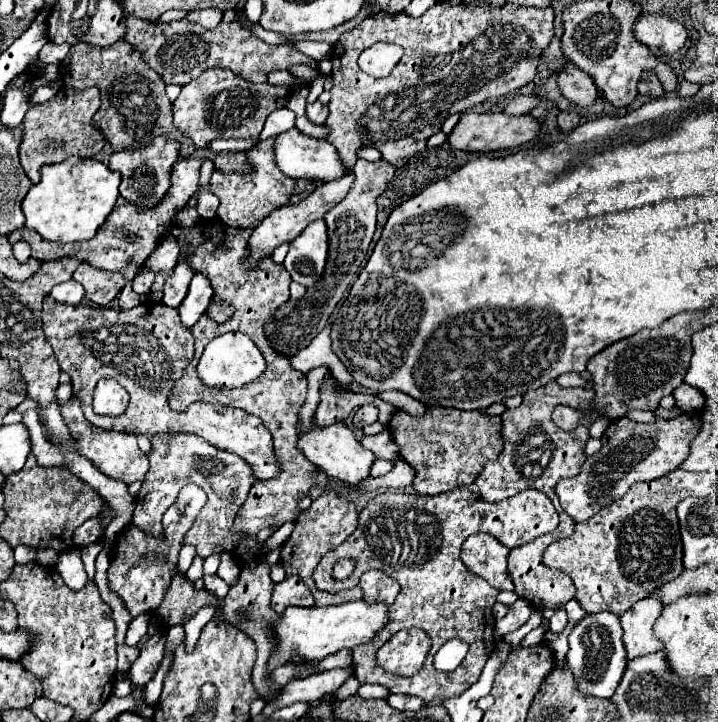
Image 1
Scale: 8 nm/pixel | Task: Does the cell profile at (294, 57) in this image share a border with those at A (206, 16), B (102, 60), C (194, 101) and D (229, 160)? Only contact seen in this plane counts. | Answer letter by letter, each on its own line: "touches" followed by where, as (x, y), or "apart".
A: touches (201, 25)
B: touches (145, 61)
C: touches (231, 72)
D: apart

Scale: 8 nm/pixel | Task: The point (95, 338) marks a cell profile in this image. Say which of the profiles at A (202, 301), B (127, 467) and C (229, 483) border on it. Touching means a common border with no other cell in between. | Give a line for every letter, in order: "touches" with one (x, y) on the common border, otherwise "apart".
A: touches (180, 320)
B: touches (99, 426)
C: touches (212, 445)

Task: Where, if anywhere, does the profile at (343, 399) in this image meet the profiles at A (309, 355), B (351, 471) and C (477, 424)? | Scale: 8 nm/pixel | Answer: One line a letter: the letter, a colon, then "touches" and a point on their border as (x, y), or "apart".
A: touches (332, 375)
B: touches (328, 424)
C: touches (390, 418)

